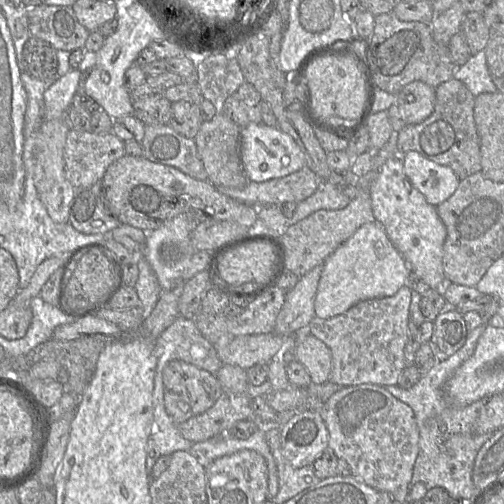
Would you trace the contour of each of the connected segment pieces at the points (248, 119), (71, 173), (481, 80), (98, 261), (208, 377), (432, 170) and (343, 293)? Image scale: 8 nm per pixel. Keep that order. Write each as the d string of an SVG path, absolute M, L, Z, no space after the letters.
M245 81L226 99L222 113L239 127L245 127L249 123L261 123L261 102L260 93L252 84Z
M71 128L64 147L66 177L74 188L94 185L101 182L107 168L125 154L124 141L112 132L98 134L91 130L80 131Z
M484 50L472 54L465 64L456 67L453 78L462 81L475 97L498 91L489 74Z
M97 249L78 255L67 267L62 286L62 306L71 312L84 312L96 306L115 286L117 272Z
M182 360L169 361L163 369L162 380L164 407L176 425L207 411L223 393L215 375Z
M417 151L400 154L406 176L431 205L438 206L456 191L460 180L450 167L435 163Z
M377 222L364 224L324 261L314 300L315 316L329 319L362 301L393 296L406 285L410 271L385 230Z

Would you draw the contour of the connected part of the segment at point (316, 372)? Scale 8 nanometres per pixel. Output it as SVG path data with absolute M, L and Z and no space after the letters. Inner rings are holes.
M306 332L296 334L295 360L306 368L313 384L329 381L332 354L320 339Z

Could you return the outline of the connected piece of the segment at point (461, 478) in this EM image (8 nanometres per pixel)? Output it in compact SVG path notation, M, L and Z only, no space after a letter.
M485 324L468 332L464 346L447 360L437 363L427 375L410 389L398 385L385 385L385 390L414 412L420 435L420 449L413 468L411 484L422 482L427 490L434 487L445 489L452 499L468 501L478 491L472 481L472 471L478 451L494 434L475 434L473 426L488 399L470 404L459 404L446 391L446 385L454 373L474 353L478 339L485 331Z

